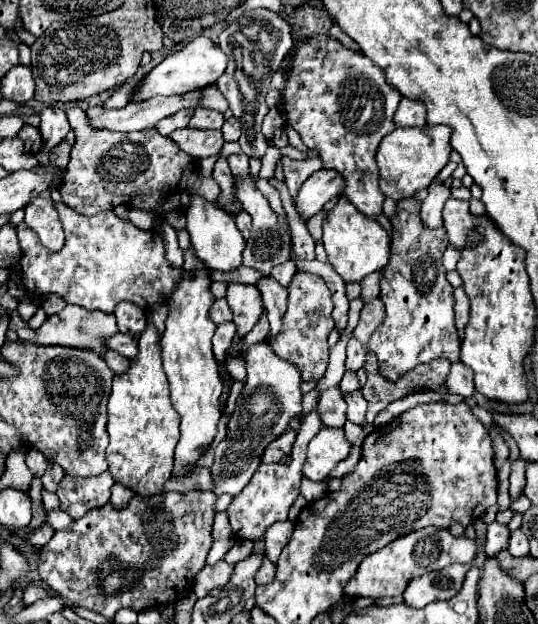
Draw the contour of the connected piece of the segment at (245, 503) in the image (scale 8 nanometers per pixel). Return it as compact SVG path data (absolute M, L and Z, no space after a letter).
M314 409L302 421L302 429L300 429L300 433L296 437L296 443L294 443L292 463L262 463L258 467L258 471L252 475L250 483L242 489L242 493L232 499L232 503L228 507L228 517L230 517L230 525L232 525L234 535L238 535L242 539L258 541L258 539L262 539L266 527L270 527L276 521L286 521L288 509L292 507L292 503L300 495L300 477L302 477L302 465L306 461L308 443L312 441L312 437L320 429L322 429L322 421L320 421L320 415L318 415L318 409Z

